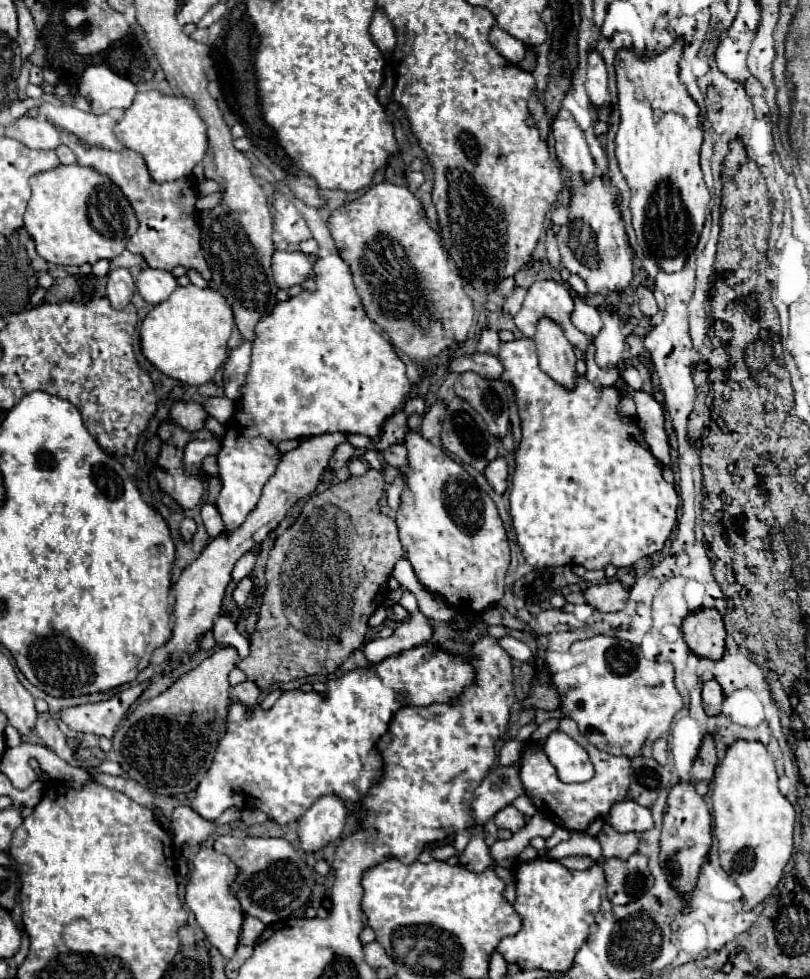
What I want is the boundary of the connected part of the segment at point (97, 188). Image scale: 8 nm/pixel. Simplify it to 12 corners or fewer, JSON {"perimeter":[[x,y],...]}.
{"perimeter":[[95,168],[29,178],[25,230],[53,264],[113,260],[139,228]]}

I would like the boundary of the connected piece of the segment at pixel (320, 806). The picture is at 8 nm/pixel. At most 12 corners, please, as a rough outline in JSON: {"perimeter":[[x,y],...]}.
{"perimeter":[[319,798],[297,820],[309,854],[341,836],[345,804]]}

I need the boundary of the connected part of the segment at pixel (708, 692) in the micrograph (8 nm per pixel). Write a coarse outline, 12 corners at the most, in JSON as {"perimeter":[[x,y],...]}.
{"perimeter":[[717,680],[703,684],[703,708],[709,716],[721,712],[723,688]]}

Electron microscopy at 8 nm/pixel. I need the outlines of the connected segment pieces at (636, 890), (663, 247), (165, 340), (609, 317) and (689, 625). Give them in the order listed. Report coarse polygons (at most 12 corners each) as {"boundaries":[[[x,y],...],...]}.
{"boundaries":[[[609,858],[607,898],[629,904],[647,892],[647,858]],[[683,44],[615,60],[615,156],[645,254],[683,270],[703,230]],[[189,284],[151,308],[141,352],[187,386],[227,360],[233,312]],[[601,306],[603,330],[595,338],[595,362],[613,368],[623,358],[621,316]],[[717,610],[685,618],[693,654],[721,660],[725,626]]]}

